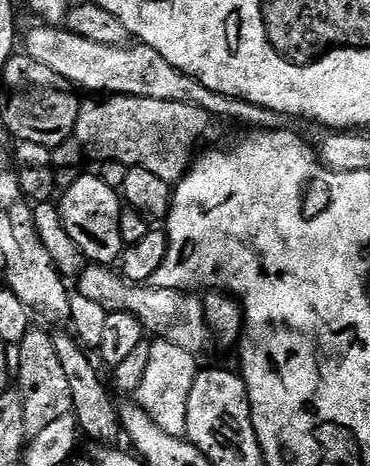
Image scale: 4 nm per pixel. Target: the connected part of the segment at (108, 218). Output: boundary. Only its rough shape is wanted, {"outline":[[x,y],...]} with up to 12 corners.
{"outline":[[98,175],[63,190],[58,208],[89,262],[126,246],[122,197]]}

